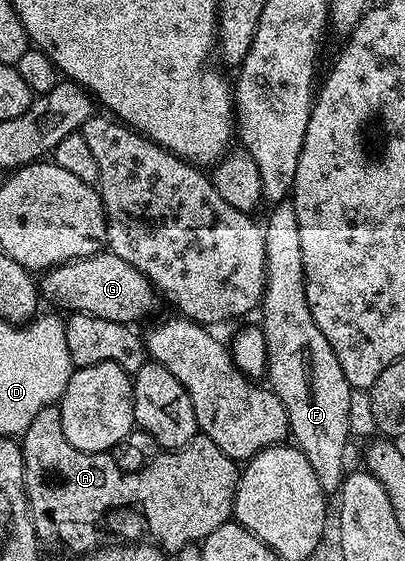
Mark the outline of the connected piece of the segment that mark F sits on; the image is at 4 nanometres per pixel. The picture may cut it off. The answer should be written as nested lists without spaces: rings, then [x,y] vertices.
[[[292,201],[278,202],[272,207],[269,219],[264,219],[263,229],[267,244],[267,268],[265,269],[265,295],[261,297],[259,307],[259,325],[267,340],[267,382],[274,394],[279,396],[283,408],[287,412],[289,433],[298,450],[307,456],[315,476],[319,480],[319,488],[327,496],[340,491],[341,481],[347,471],[342,465],[342,449],[351,440],[349,434],[349,413],[353,410],[354,391],[347,376],[343,376],[343,368],[339,368],[339,360],[335,360],[335,352],[319,332],[319,324],[315,324],[315,316],[311,316],[311,308],[307,304],[305,291],[305,265],[303,264],[303,243],[299,237],[299,216],[295,216]]]

